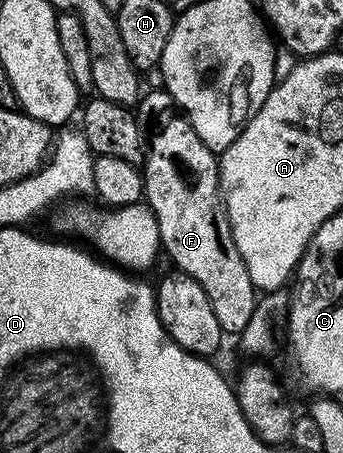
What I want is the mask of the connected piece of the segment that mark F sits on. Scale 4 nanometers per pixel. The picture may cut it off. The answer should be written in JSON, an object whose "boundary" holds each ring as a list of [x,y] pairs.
{"boundary":[[[165,88],[147,89],[136,103],[136,117],[144,135],[144,202],[156,216],[161,249],[165,257],[167,254],[178,265],[175,267],[181,273],[192,276],[192,280],[204,288],[204,296],[208,296],[208,304],[212,304],[212,312],[220,323],[223,335],[241,336],[244,328],[248,328],[248,320],[252,320],[256,291],[252,276],[248,276],[248,268],[236,248],[236,240],[232,240],[230,221],[222,200],[222,187],[218,185],[218,158],[215,151],[208,149],[200,136],[196,136],[192,124],[185,114],[179,112],[174,98]]]}

